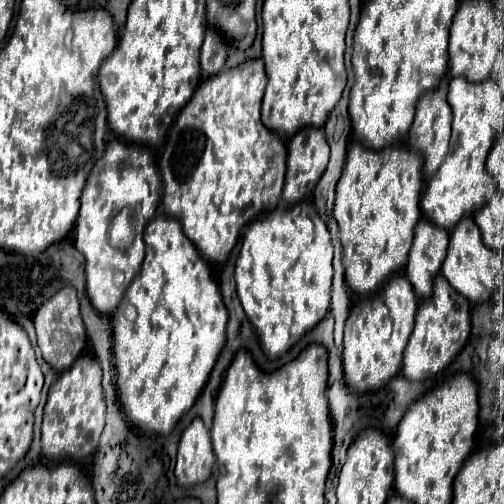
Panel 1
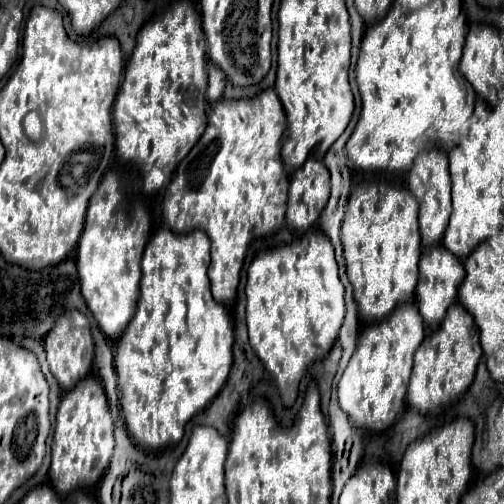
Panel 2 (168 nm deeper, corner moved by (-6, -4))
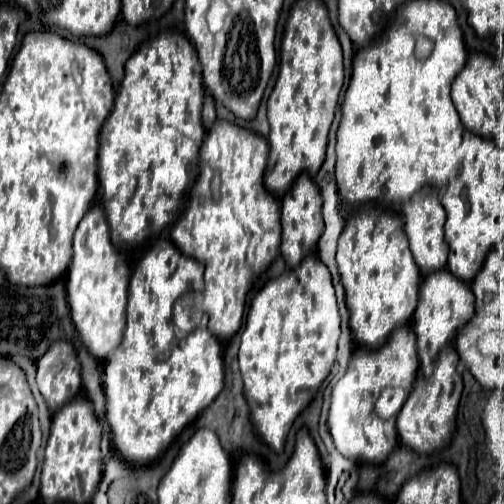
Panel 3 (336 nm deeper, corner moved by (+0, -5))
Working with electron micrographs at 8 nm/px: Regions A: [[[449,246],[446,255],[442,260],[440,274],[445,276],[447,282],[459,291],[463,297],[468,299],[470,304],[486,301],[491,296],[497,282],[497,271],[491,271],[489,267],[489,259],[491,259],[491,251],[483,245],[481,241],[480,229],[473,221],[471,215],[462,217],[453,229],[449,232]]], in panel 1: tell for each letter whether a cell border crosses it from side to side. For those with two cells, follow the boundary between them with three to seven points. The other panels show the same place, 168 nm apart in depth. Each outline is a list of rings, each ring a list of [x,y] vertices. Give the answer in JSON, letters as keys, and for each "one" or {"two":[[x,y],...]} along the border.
{"A":"one"}

